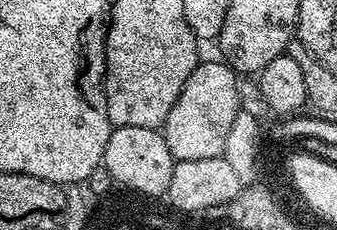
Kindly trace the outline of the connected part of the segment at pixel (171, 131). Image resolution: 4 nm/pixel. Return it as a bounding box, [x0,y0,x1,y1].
[164,60,242,161]

